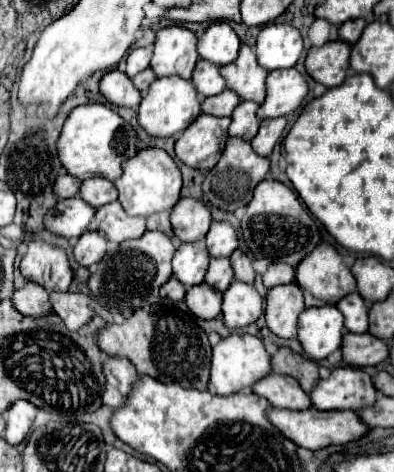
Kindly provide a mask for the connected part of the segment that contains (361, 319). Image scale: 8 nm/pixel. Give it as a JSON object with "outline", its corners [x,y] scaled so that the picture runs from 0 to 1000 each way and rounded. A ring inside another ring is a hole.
{"outline":[[[909,621],[878,625],[873,633],[863,633],[863,642],[853,650],[873,667],[878,701],[893,701],[893,706],[929,706],[934,701],[934,646]]]}

